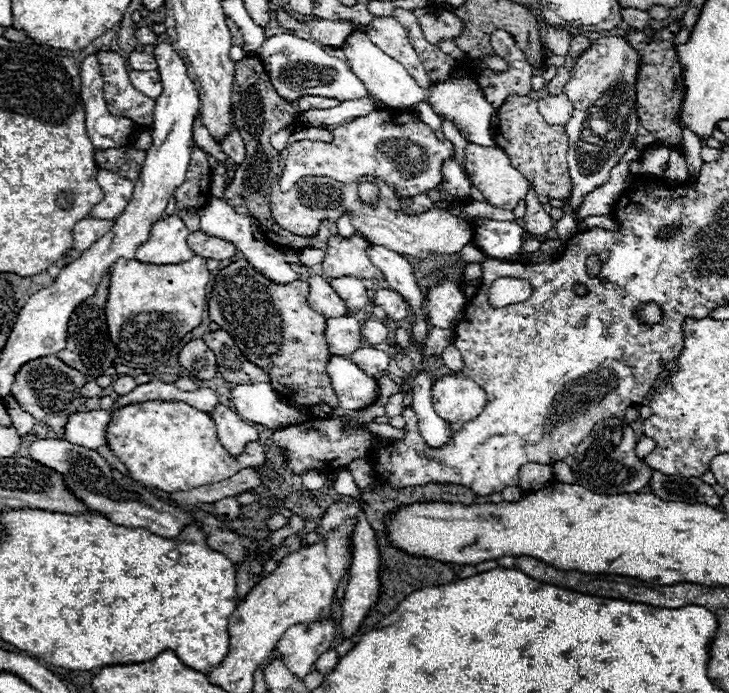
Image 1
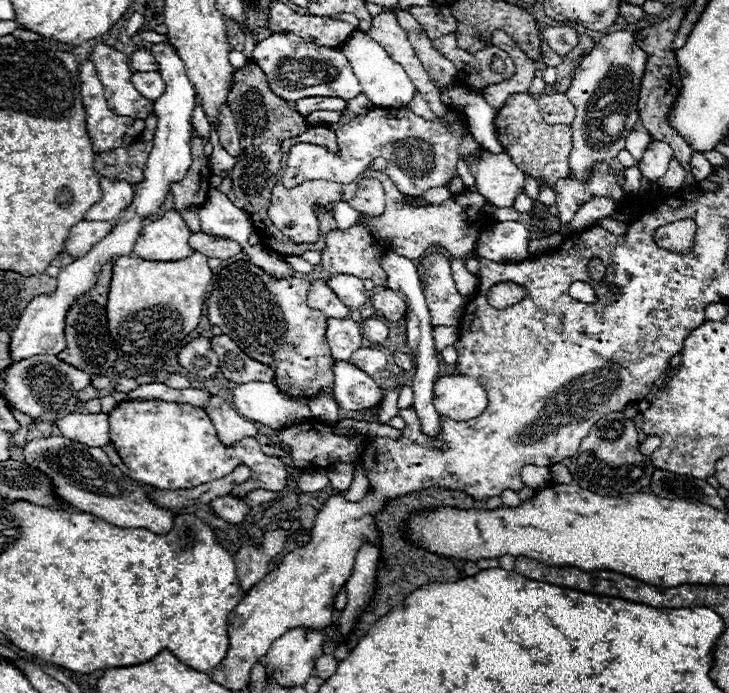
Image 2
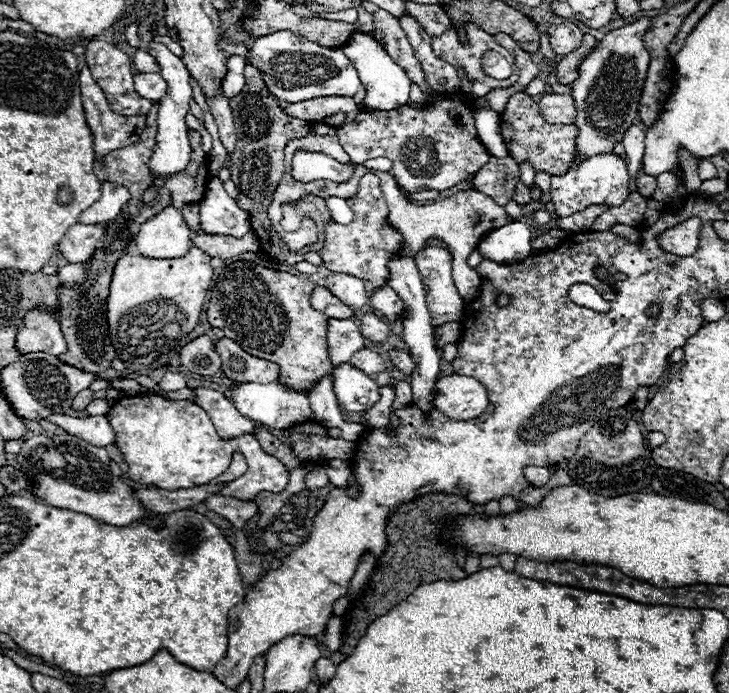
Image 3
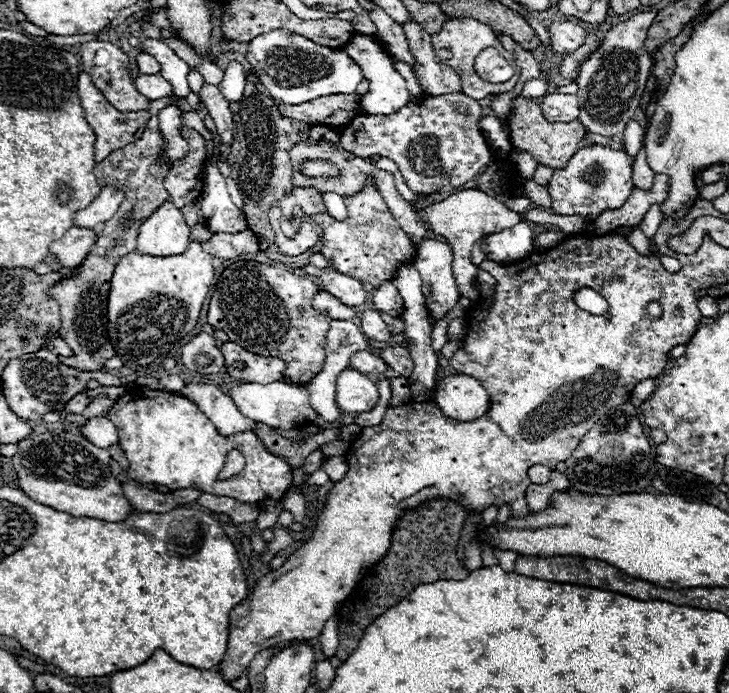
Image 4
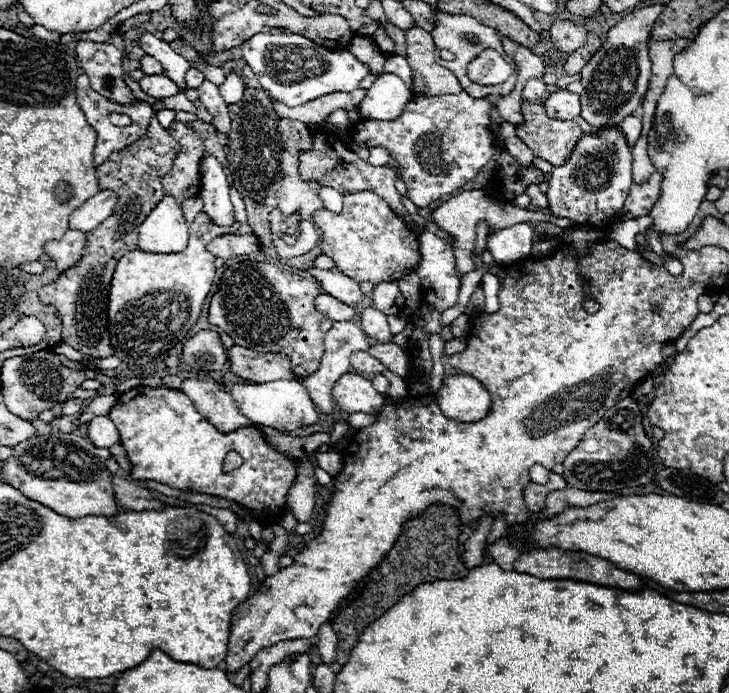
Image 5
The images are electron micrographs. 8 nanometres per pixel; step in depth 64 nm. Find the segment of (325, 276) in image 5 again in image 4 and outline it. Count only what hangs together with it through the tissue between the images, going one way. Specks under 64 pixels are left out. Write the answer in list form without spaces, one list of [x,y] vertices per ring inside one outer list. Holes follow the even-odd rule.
[[[312,264],[302,266],[300,270],[304,270],[306,274],[312,274],[312,276],[320,276],[322,288],[330,290],[330,294],[334,294],[340,302],[346,302],[346,306],[362,306],[366,302],[366,292],[362,288],[362,282],[352,276],[340,274],[336,270],[322,272],[320,268],[316,268]]]

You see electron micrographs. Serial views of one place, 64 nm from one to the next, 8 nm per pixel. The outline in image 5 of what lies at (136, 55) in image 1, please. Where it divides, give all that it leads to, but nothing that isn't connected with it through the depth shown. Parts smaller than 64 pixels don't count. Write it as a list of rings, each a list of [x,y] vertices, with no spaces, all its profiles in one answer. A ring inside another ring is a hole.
[[[142,56],[142,60],[140,60],[140,66],[142,66],[142,72],[144,74],[162,74],[164,70],[162,70],[162,64],[156,60],[156,58],[152,58],[152,56]]]

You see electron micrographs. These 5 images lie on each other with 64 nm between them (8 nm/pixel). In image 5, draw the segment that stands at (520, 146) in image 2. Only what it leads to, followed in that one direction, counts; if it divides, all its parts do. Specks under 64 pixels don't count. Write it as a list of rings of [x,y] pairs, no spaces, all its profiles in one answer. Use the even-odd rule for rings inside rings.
[[[522,102],[524,122],[516,126],[516,136],[532,150],[534,156],[550,162],[552,166],[562,166],[570,158],[582,130],[572,120],[552,120],[546,116],[542,104]]]

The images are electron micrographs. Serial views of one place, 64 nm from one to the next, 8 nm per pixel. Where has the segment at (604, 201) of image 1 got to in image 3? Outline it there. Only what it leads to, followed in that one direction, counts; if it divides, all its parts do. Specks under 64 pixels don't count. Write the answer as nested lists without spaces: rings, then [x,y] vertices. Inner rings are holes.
[[[592,204],[568,218],[558,218],[558,224],[566,232],[586,232],[590,224],[598,218],[598,214],[602,214],[606,208],[608,208],[606,204]]]

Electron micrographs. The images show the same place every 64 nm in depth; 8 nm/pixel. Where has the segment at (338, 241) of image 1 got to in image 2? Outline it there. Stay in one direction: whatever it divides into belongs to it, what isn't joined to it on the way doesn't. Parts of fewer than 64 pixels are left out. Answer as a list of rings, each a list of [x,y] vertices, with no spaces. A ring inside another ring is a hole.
[[[354,224],[350,230],[332,230],[326,234],[326,248],[322,250],[322,268],[326,272],[334,274],[354,274],[356,278],[368,278],[376,286],[386,284],[386,272],[380,268],[378,256],[382,252],[382,246],[372,238],[372,234],[362,228],[360,224]]]

